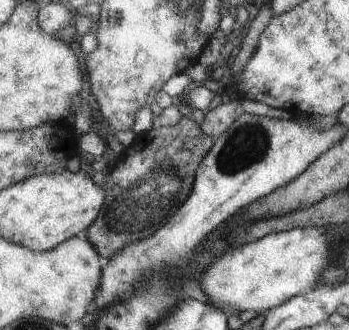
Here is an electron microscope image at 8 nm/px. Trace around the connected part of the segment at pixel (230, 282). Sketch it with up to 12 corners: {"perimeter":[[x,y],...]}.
{"perimeter":[[327,228],[266,234],[198,277],[223,314],[266,312],[315,287]]}

